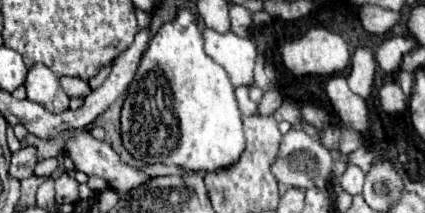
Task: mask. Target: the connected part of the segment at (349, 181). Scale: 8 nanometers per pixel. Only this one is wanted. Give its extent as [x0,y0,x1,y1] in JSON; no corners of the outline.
[340,166,364,196]

